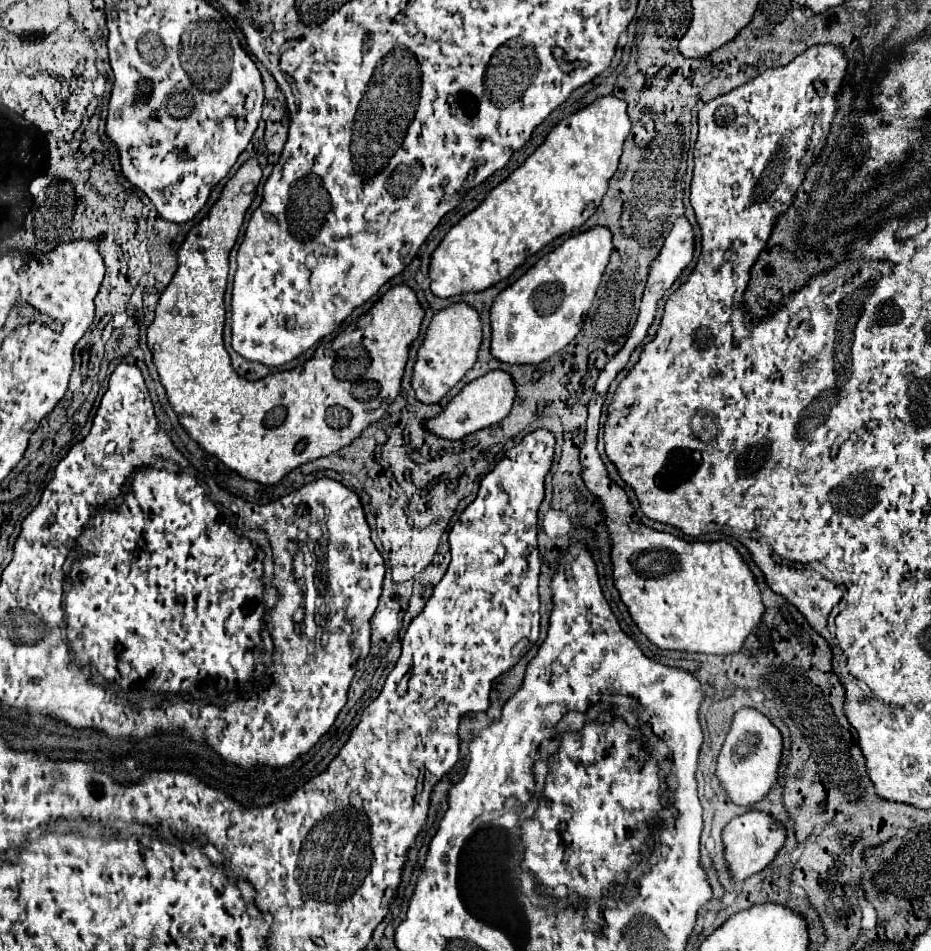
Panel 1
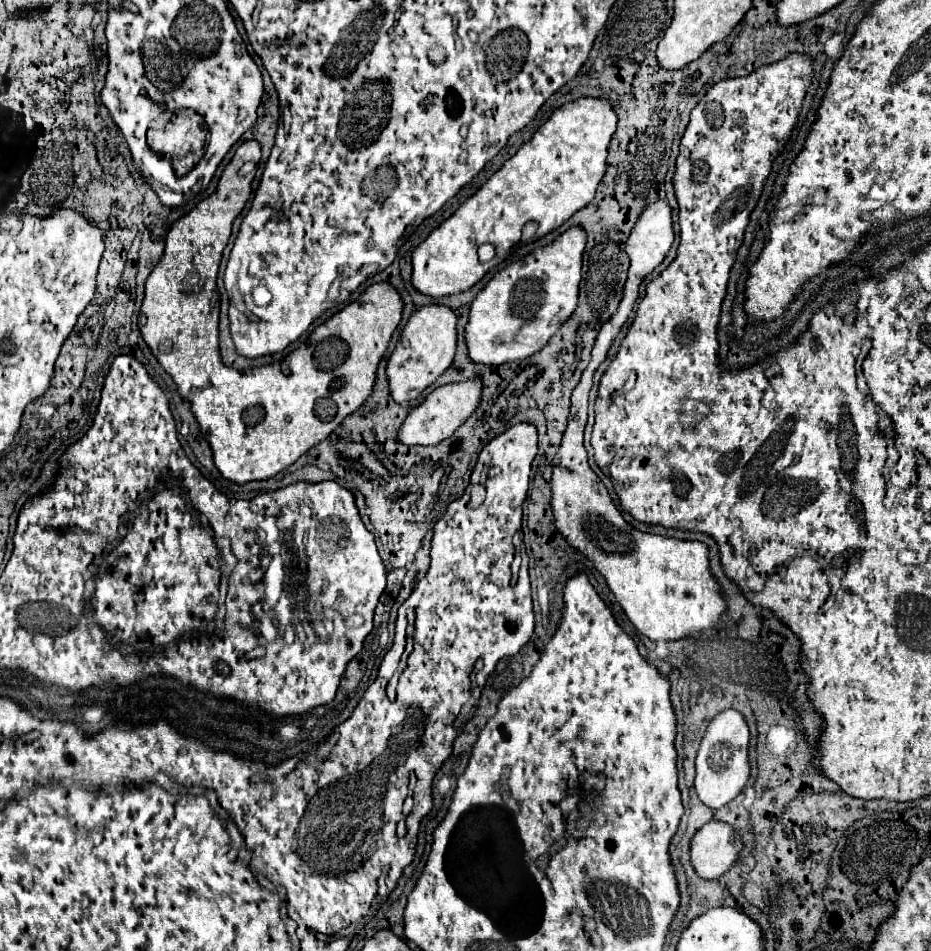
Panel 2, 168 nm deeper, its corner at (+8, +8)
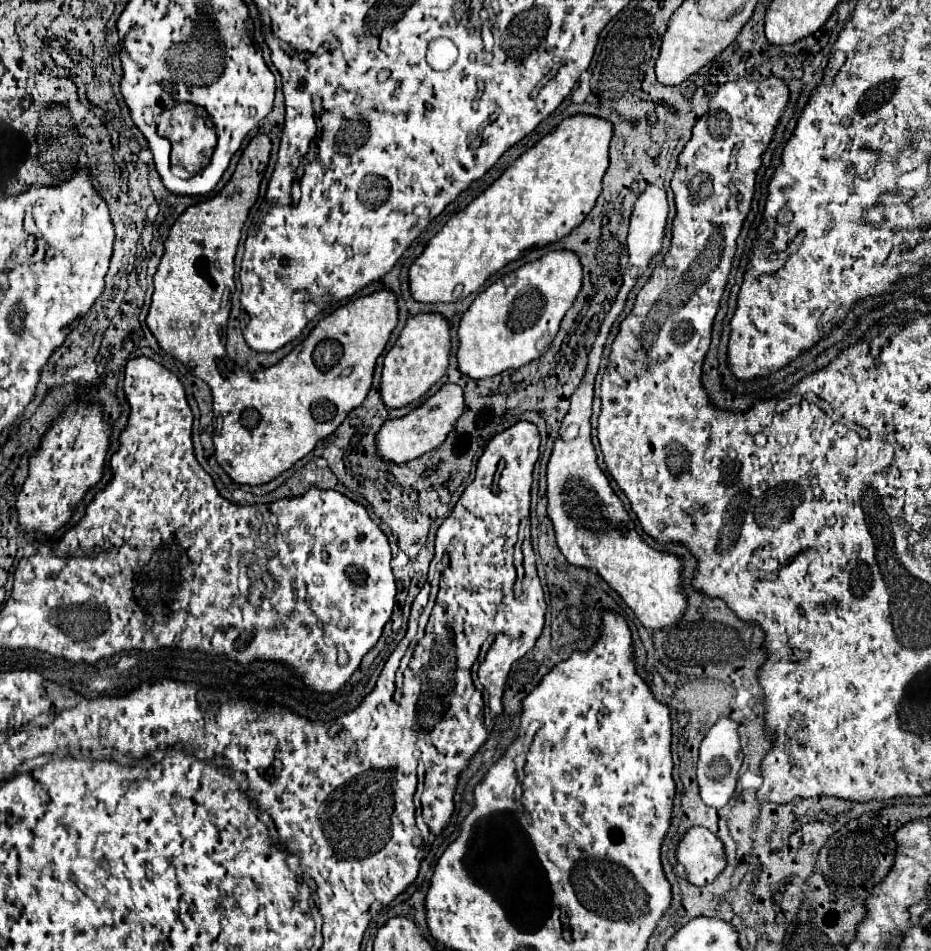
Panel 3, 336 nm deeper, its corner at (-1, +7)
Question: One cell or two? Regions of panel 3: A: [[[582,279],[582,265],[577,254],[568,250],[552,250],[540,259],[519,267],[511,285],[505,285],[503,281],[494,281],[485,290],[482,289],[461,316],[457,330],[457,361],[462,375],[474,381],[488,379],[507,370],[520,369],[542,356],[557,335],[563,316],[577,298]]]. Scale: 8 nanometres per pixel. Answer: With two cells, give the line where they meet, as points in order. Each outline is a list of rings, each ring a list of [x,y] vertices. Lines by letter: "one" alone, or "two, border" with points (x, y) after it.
A: one

